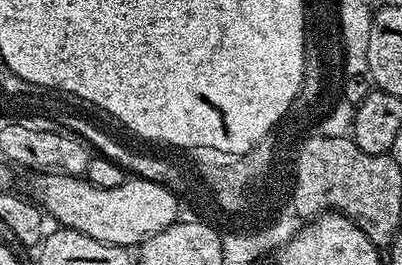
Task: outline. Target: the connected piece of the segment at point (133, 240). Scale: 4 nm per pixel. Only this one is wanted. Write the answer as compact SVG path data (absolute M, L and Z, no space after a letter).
M55 171L36 173L32 178L31 198L35 200L41 211L49 220L57 219L61 228L86 233L86 237L94 237L94 241L109 243L115 247L125 249L135 248L144 243L154 233L162 233L172 223L177 222L180 207L176 204L177 192L163 187L150 179L137 179L135 177L125 178L122 185L114 185L114 189L98 189L87 178L79 175L57 175Z

